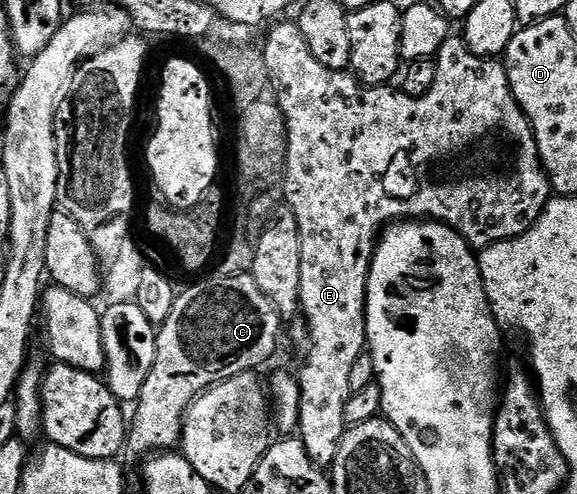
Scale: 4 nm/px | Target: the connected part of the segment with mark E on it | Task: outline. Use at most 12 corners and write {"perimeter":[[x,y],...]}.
{"perimeter":[[264,38],[302,236],[298,437],[331,467],[382,231],[525,234],[554,191],[503,61],[412,98]]}

